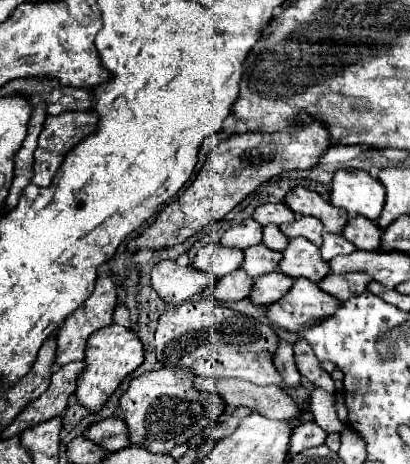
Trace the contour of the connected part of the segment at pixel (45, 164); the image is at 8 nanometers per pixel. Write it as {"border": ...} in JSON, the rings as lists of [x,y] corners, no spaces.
{"border":[[[87,110],[87,112],[61,112],[59,116],[47,116],[45,120],[45,128],[39,136],[39,146],[35,150],[35,174],[33,174],[33,184],[35,186],[49,186],[55,172],[59,170],[59,166],[63,164],[67,152],[71,148],[75,148],[87,134],[95,132],[97,128],[97,120],[99,114],[95,110]]]}

